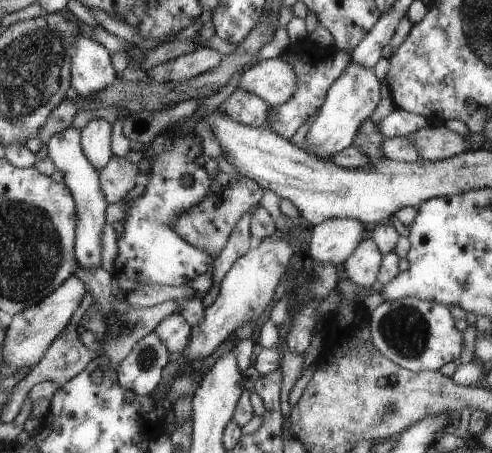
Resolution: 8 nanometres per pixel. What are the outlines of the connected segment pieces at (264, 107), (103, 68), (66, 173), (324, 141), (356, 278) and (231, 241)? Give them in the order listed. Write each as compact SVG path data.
M239 87L217 108L220 113L245 126L263 127L268 120L268 104L256 94Z
M77 34L71 48L70 93L89 99L109 86L117 78L109 57L103 46Z
M69 125L51 135L46 142L47 157L54 165L54 170L63 174L63 182L76 199L75 259L79 267L92 269L100 266L100 234L105 224L107 203L100 189L98 170L88 161L80 145L80 129Z
M350 60L344 72L332 82L324 104L317 110L317 116L305 134L303 150L322 161L331 161L331 155L351 145L361 124L372 116L373 109L380 102L379 84L373 68L368 69Z
M370 237L360 240L355 250L342 264L345 276L352 283L363 288L370 288L377 278L382 254L376 242Z
M254 204L246 210L235 223L225 246L218 252L218 255L213 259L215 268L211 272L212 283L219 282L223 275L231 268L231 265L237 258L244 255L252 244L250 243L250 218L252 212L258 207Z

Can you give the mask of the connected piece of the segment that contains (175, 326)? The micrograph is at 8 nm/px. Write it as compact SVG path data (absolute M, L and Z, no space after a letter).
M171 313L163 318L153 331L168 347L171 356L175 356L187 346L190 328L190 324L179 313Z

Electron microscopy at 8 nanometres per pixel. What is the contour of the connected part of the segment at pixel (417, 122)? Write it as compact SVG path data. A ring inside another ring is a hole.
M395 106L383 120L376 125L385 139L391 137L407 137L408 134L422 129L430 122L423 115L416 115Z

